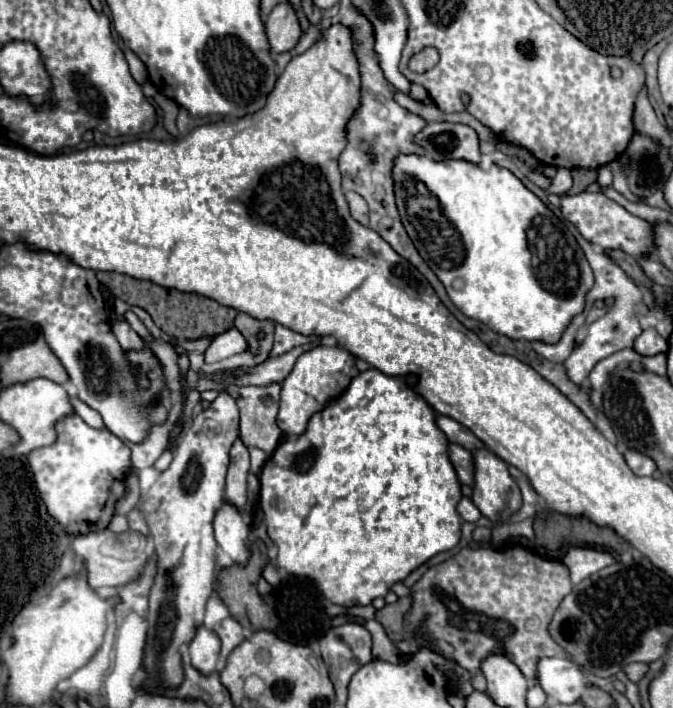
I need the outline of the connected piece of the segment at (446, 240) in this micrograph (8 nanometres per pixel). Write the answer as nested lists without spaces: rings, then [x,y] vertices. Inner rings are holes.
[[[400,153],[398,157],[394,157],[394,165],[392,165],[392,181],[394,181],[394,197],[396,197],[396,209],[400,213],[400,221],[408,233],[408,237],[412,239],[414,247],[418,249],[420,257],[426,261],[426,265],[436,273],[436,277],[442,281],[442,285],[446,287],[446,293],[450,297],[450,301],[470,319],[476,319],[484,325],[488,325],[490,329],[494,329],[496,333],[502,333],[510,339],[526,339],[526,341],[546,341],[546,343],[556,343],[562,335],[562,331],[566,329],[566,325],[570,323],[570,319],[574,315],[578,315],[584,309],[584,297],[586,291],[592,287],[594,277],[592,273],[564,273],[564,279],[560,279],[560,289],[556,289],[554,283],[550,283],[550,289],[544,289],[542,283],[534,277],[532,265],[530,265],[530,249],[528,249],[528,241],[526,241],[526,229],[532,221],[532,217],[536,215],[552,215],[552,211],[506,167],[500,165],[490,165],[488,169],[482,169],[478,163],[472,161],[434,161],[432,157],[426,155],[418,155],[418,153]]]

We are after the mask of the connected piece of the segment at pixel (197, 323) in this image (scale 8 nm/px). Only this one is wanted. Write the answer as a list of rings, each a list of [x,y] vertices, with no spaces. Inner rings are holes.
[[[98,273],[98,281],[104,283],[114,297],[130,303],[130,305],[138,305],[142,309],[146,309],[154,323],[168,333],[174,339],[198,339],[198,337],[206,337],[206,335],[220,335],[226,329],[232,327],[234,315],[236,311],[230,307],[222,307],[216,301],[202,297],[202,295],[194,295],[194,293],[182,293],[178,289],[166,289],[160,285],[154,285],[152,281],[140,281],[128,275],[120,275],[120,273]]]

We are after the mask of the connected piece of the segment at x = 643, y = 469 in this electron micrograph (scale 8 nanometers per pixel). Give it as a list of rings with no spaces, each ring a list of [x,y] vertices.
[[[626,451],[626,453],[624,453],[624,459],[626,459],[628,467],[630,467],[636,475],[640,475],[640,477],[644,477],[644,475],[654,475],[654,471],[656,471],[654,461],[652,461],[650,457],[642,455],[640,451]]]

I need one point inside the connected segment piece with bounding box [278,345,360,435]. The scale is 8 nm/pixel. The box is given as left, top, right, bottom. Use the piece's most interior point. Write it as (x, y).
(320, 375)

